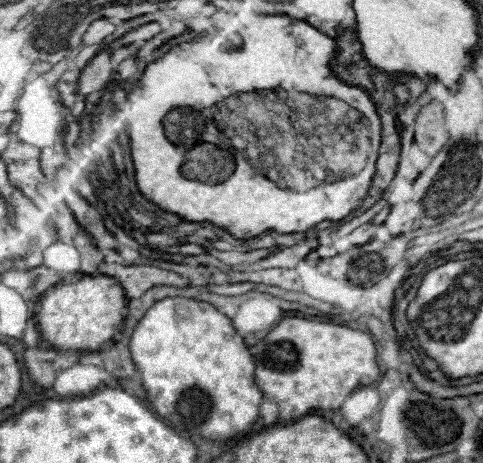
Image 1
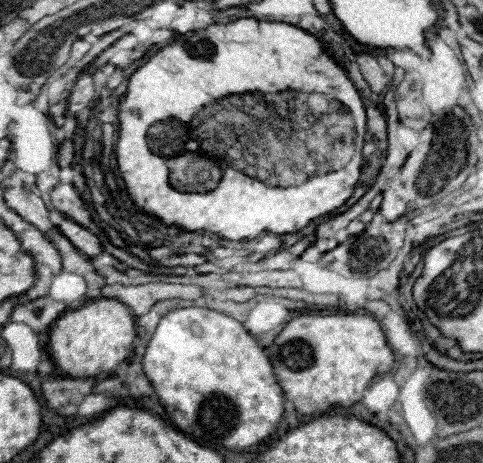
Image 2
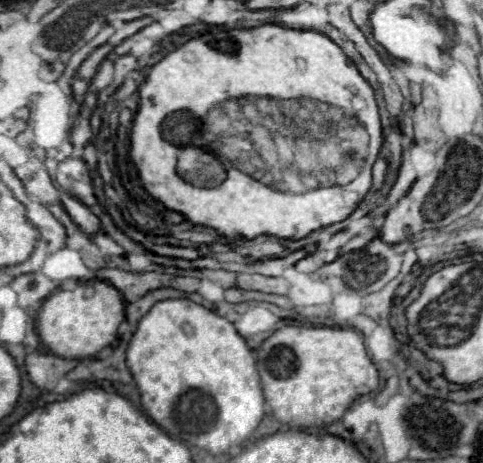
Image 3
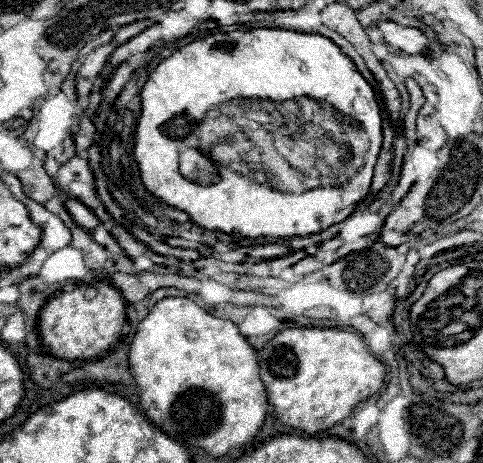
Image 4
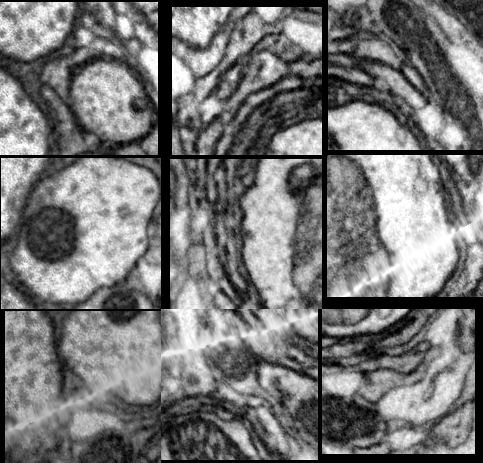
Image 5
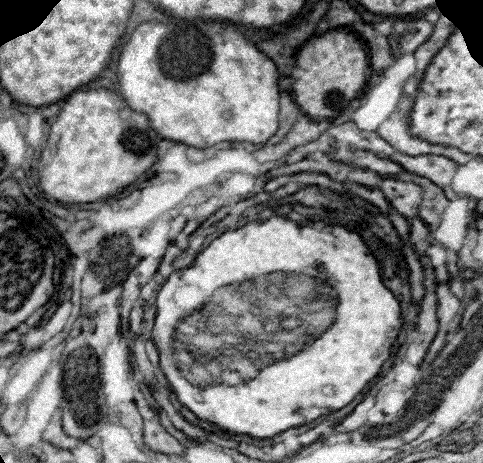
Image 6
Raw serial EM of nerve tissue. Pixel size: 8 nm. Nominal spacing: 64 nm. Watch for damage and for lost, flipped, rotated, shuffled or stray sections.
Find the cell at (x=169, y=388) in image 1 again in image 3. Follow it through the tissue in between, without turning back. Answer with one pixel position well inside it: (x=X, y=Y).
(x=197, y=376)

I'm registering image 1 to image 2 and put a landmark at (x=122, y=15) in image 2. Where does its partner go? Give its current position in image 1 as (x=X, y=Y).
(x=148, y=4)

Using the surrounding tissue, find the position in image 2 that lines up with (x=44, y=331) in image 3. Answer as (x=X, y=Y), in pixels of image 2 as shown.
(x=59, y=356)

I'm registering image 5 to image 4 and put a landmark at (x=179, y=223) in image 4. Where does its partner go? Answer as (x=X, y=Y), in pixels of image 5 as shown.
(x=240, y=175)

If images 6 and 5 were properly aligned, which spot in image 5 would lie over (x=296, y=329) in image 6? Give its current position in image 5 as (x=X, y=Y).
(x=351, y=199)

